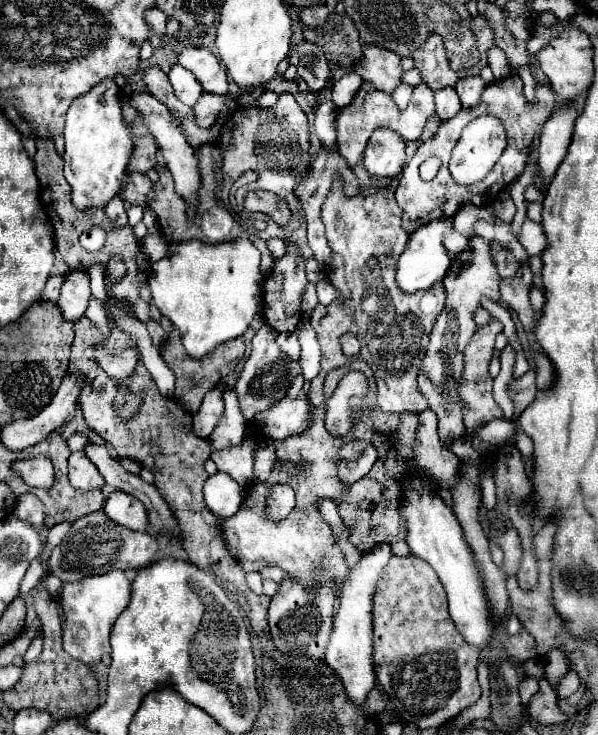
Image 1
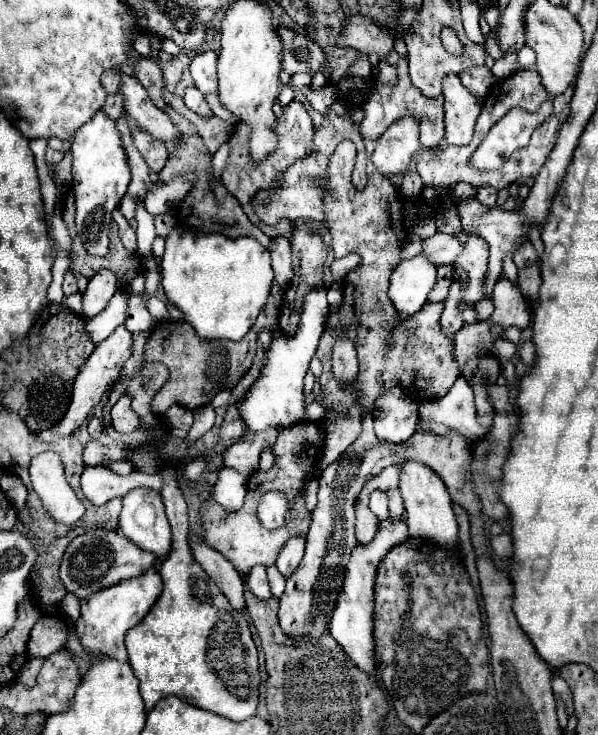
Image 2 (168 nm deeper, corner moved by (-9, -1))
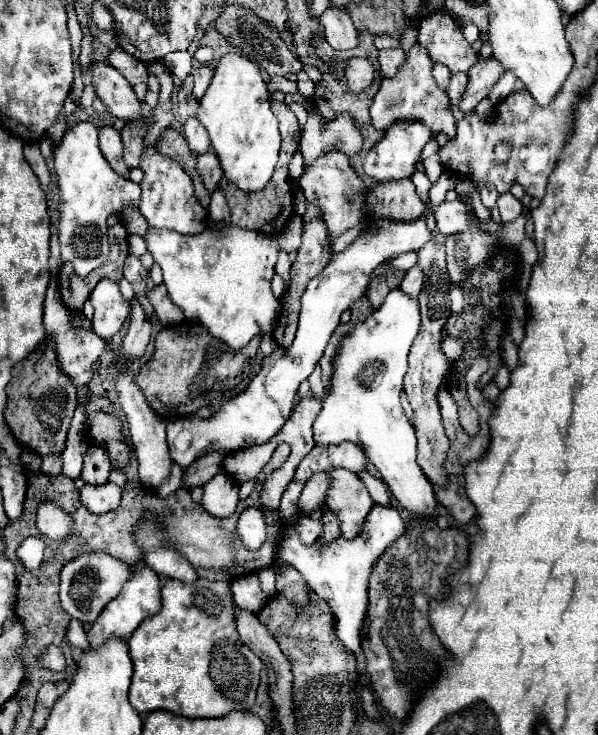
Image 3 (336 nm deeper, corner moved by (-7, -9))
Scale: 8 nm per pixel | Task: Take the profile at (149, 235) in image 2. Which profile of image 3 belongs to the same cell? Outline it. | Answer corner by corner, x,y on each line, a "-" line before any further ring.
78,122
66,130
60,144
54,148
54,172
60,186
58,206
58,240
64,262
74,264
78,276
88,276
94,268
106,262
106,220
118,214
126,204
140,204
140,186
112,172
98,148
98,126

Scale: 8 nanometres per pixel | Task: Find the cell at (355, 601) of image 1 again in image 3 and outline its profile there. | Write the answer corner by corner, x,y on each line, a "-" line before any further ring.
376,504
370,510
362,532
352,540
346,540
340,536
332,544
306,546
306,544
300,544
294,524
282,526
282,536
280,536
280,542
276,544
276,564
280,562
296,568
304,576
306,584
322,600
330,604
336,618
336,634
342,640
342,644
350,648
356,656
362,654
360,628
368,610
368,578
370,578
372,566
378,560
378,556
382,556
382,552
388,548
388,544
392,544
396,536
402,536
404,530
406,530
406,522
398,512
398,508
380,506
380,504

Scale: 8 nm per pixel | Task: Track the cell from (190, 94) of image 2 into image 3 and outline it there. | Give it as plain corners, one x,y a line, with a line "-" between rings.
190,118
184,124
184,138
186,138
186,142
188,142
188,146
196,158
210,150
208,134
204,132
204,128
200,128
200,122
196,118

